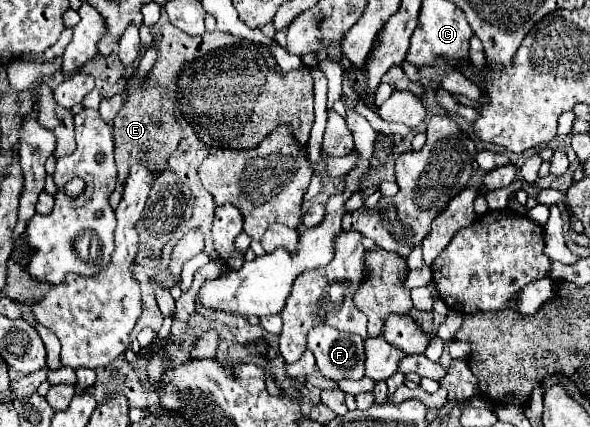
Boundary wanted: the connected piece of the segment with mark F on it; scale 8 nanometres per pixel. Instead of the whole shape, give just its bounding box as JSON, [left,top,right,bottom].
[309,325,365,379]

